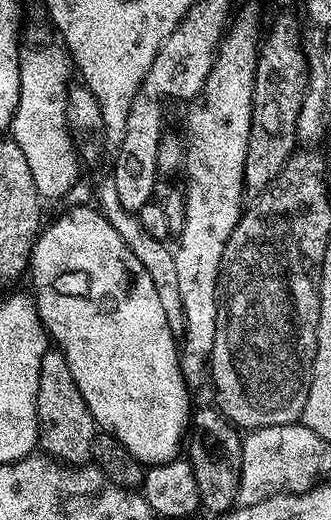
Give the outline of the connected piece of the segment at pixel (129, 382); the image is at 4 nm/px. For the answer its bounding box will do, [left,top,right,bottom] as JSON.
[30,206,190,464]

